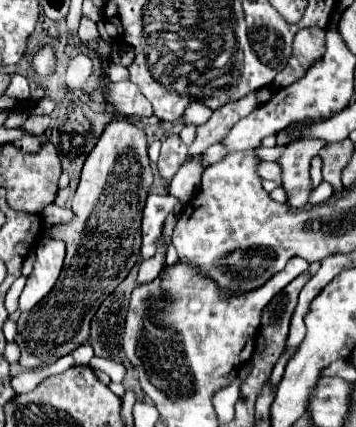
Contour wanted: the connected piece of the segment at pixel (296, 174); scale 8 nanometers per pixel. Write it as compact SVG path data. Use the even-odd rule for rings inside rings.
M302 139L294 141L286 147L284 155L276 159L282 169L282 189L286 191L288 199L286 205L292 209L302 209L308 203L310 189L310 161L324 147L321 139Z

